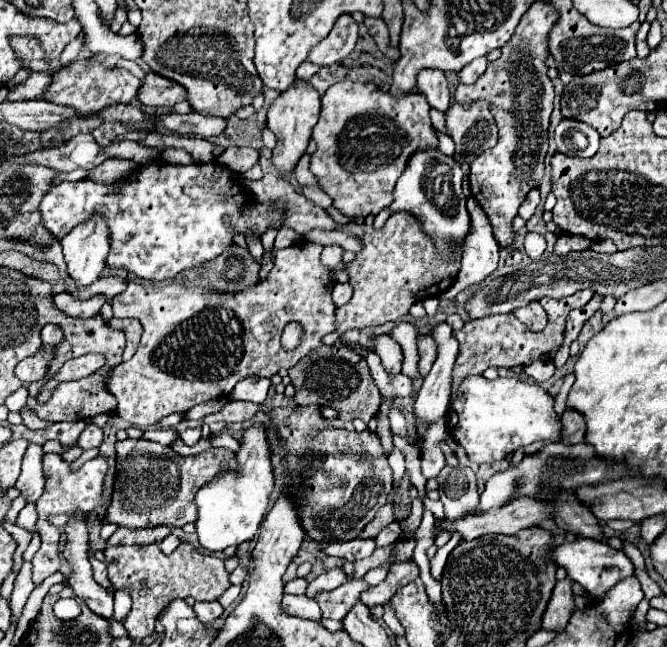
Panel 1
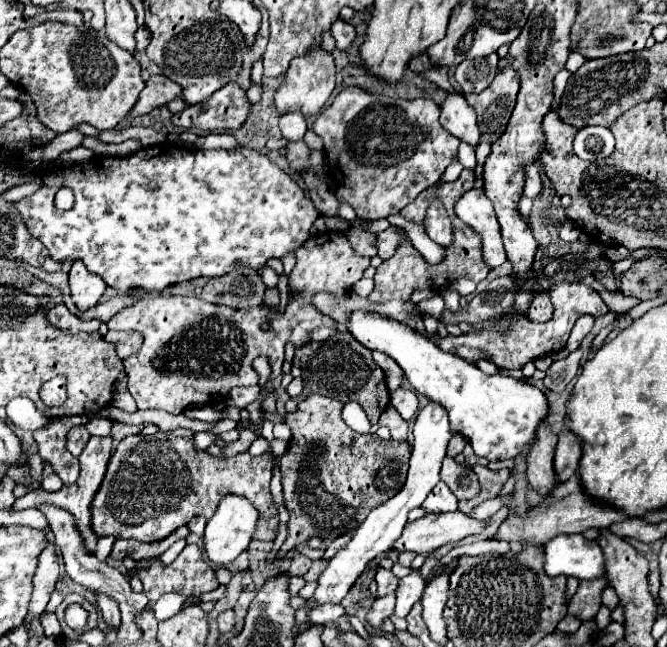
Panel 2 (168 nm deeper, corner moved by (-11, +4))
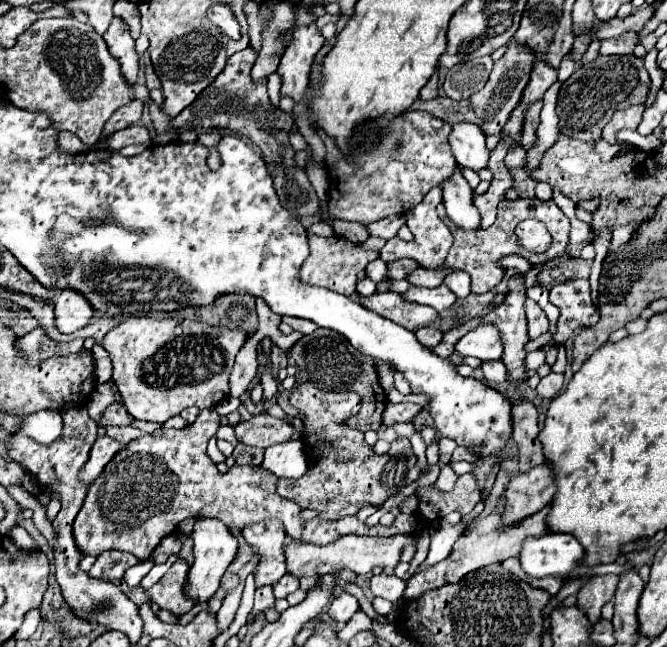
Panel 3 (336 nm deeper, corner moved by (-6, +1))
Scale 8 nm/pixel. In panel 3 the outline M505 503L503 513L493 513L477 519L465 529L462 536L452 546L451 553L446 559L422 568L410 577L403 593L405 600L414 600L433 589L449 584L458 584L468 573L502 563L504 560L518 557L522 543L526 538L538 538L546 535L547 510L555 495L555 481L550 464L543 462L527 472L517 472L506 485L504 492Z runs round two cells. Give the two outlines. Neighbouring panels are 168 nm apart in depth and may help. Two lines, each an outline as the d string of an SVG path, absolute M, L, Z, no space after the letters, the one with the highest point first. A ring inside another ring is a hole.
M543 462L527 472L517 472L506 485L504 511L501 523L504 528L521 524L526 517L549 506L555 495L555 481L550 464Z
M549 506L541 509L541 512L534 513L533 516L526 517L521 524L504 528L501 523L501 513L493 513L484 518L477 519L468 528L465 529L462 536L456 540L452 546L451 553L446 559L431 565L431 567L422 568L410 577L406 583L403 593L405 600L414 600L433 589L438 589L449 584L458 584L460 580L468 573L477 572L477 570L493 565L493 563L502 563L504 560L518 557L522 543L526 538L538 538L546 535L548 528L546 525L546 515Z

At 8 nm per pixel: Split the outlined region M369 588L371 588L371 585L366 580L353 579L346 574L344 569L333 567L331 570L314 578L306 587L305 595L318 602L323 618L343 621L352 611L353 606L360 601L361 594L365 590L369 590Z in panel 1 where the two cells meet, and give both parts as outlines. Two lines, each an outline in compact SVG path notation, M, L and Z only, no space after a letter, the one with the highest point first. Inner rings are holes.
M333 567L331 570L314 578L306 587L305 595L308 596L308 598L315 599L317 598L318 593L332 591L336 589L337 586L340 586L351 579L352 578L346 574L344 569Z
M351 579L337 586L332 591L317 594L316 602L320 605L323 618L343 621L360 601L361 594L371 585L363 579Z

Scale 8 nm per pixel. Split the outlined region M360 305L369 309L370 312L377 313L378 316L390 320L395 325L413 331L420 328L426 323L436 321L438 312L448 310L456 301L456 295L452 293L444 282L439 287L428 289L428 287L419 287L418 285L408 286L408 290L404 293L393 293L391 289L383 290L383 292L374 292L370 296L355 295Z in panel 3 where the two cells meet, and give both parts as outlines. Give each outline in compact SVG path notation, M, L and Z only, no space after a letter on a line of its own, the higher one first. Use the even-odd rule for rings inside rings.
M444 282L439 287L428 289L428 287L419 287L418 285L408 286L408 290L401 293L401 297L405 301L429 305L436 312L448 310L456 301L456 295L452 293L449 287Z
M391 289L374 292L370 296L355 295L360 305L390 320L395 325L413 331L426 323L436 321L438 313L429 305L405 301L399 293Z

